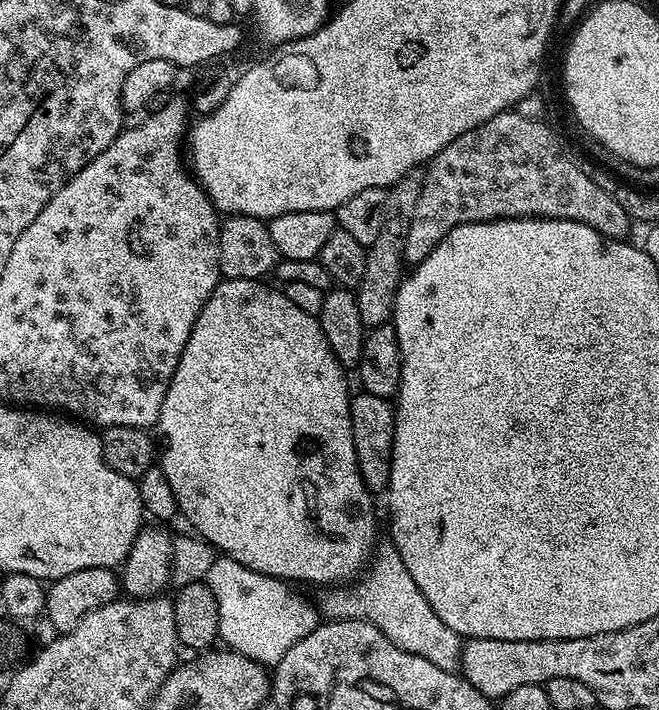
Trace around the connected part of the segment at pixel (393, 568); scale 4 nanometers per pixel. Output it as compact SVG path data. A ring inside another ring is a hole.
M391 543L383 544L379 545L366 571L351 587L336 586L325 591L328 593L318 601L319 611L328 620L370 622L378 626L394 646L418 654L418 658L426 658L426 662L434 662L434 666L442 666L442 670L456 672L460 666L462 637L434 614L430 602L426 602L426 594L422 594L414 578L410 578L410 570L406 570L406 562L402 562L398 550Z

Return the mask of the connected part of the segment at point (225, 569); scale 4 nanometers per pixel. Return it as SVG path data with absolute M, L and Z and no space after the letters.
M218 556L204 582L217 599L221 643L265 666L275 666L291 646L300 642L320 622L317 607L292 592L285 581L260 575L234 559Z

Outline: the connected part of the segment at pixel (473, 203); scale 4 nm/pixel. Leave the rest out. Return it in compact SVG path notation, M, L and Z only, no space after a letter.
M509 110L482 122L482 126L474 126L474 130L466 130L462 138L454 138L450 146L434 157L424 172L422 198L418 198L418 206L414 206L410 234L406 234L405 265L422 263L435 250L438 242L450 234L450 230L463 224L481 224L487 220L573 220L598 230L598 234L610 240L627 237L630 219L626 210L612 194L596 186L587 171L583 167L580 169L564 153L559 138L544 123L543 119L522 118L522 114Z

